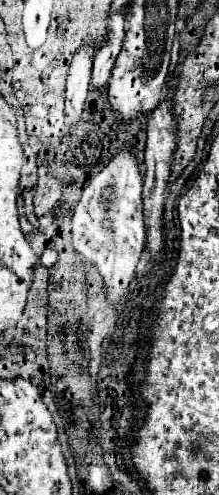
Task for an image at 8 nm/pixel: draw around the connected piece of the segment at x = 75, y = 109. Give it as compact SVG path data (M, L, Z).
M87 42L77 50L77 54L73 56L73 62L69 66L65 114L71 124L79 122L81 112L83 112L83 104L85 104L89 82L91 82L93 56L95 56L95 46L91 42Z

